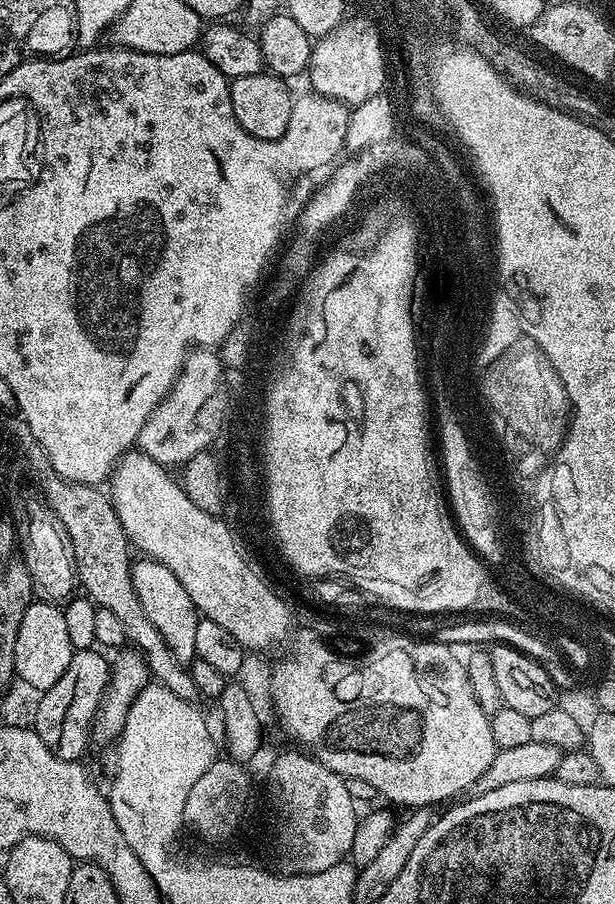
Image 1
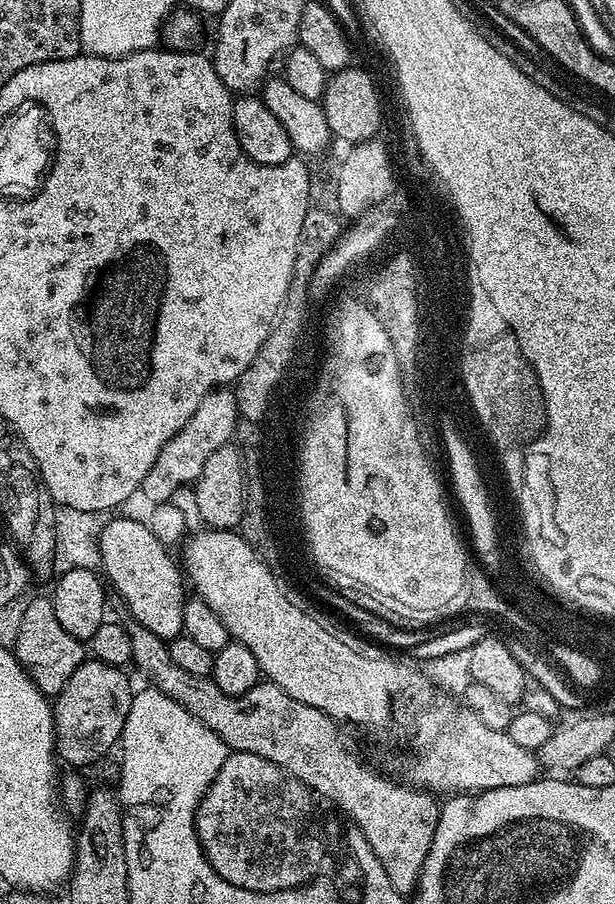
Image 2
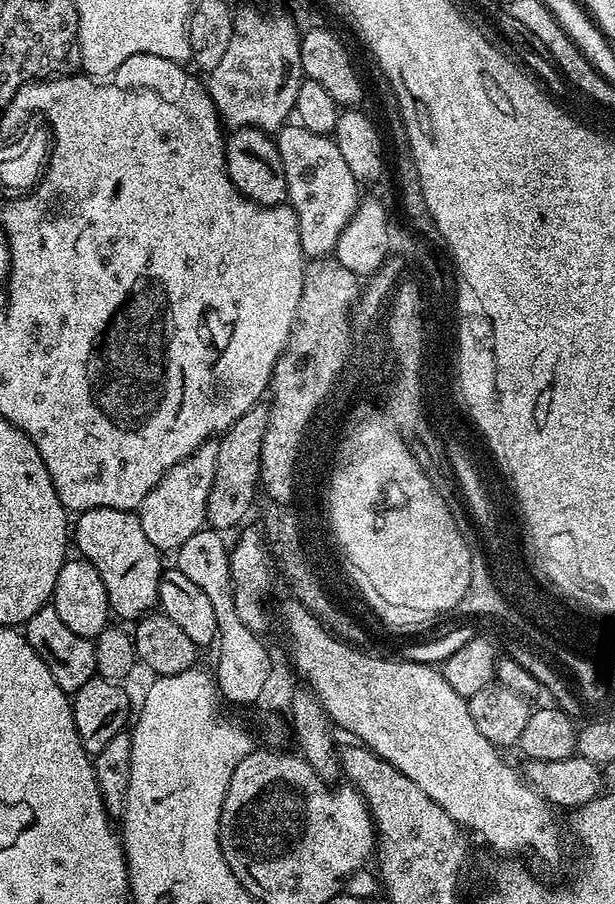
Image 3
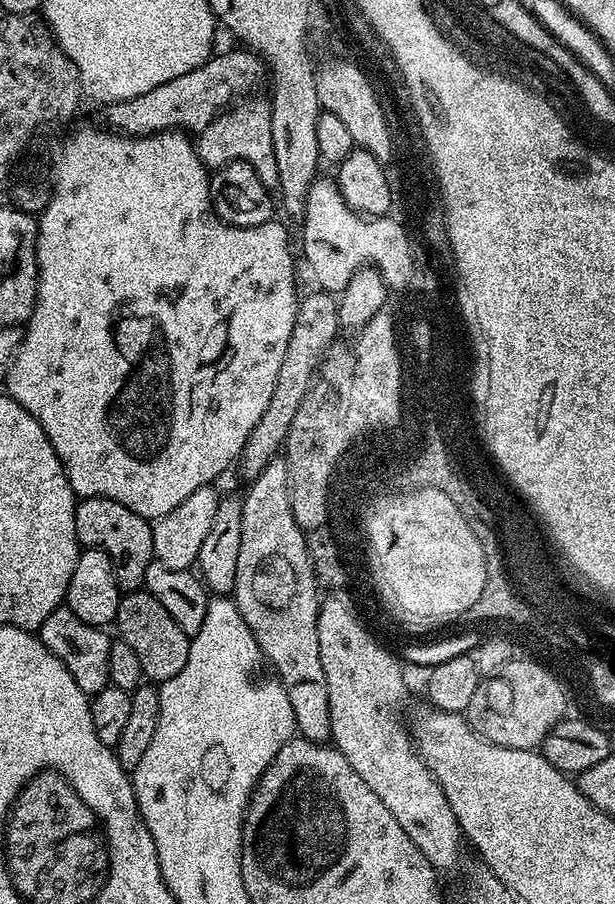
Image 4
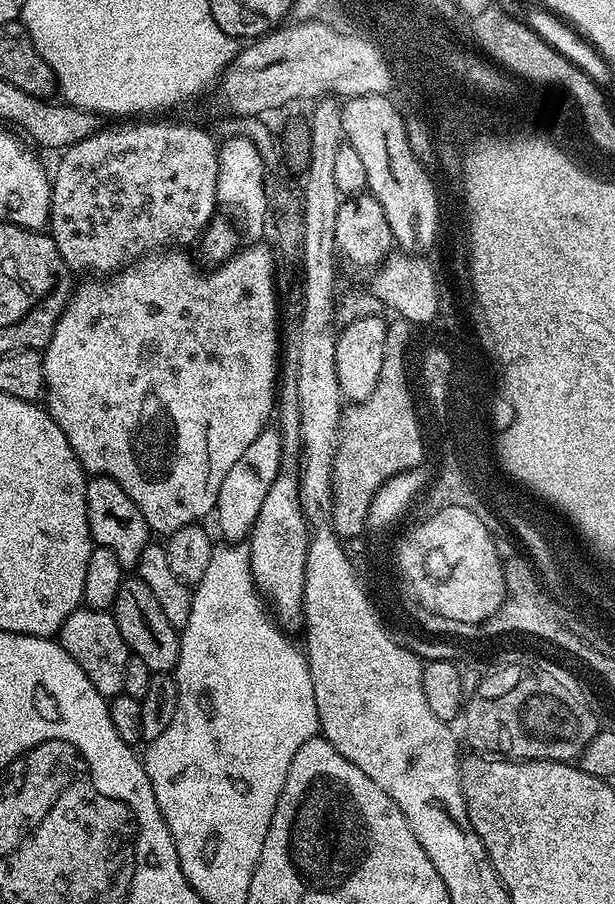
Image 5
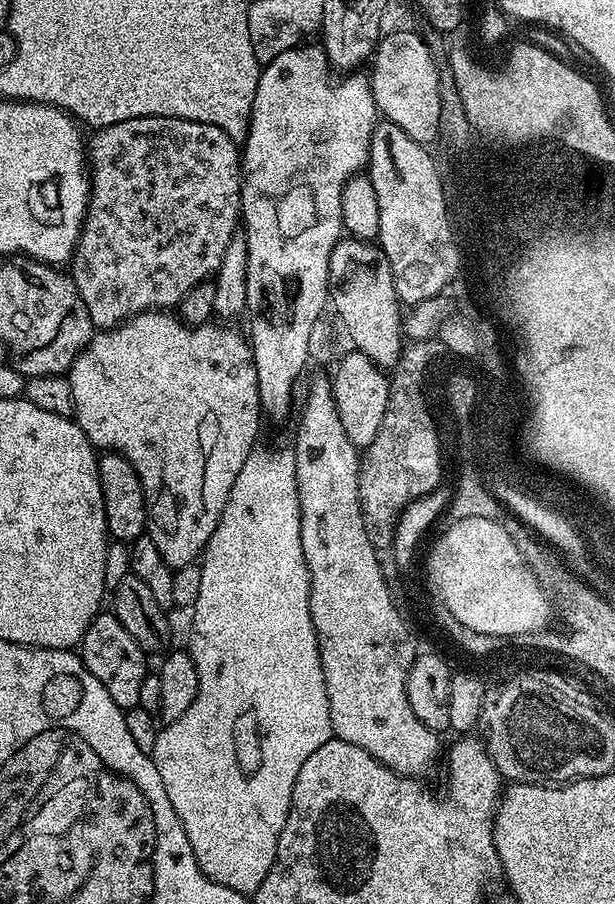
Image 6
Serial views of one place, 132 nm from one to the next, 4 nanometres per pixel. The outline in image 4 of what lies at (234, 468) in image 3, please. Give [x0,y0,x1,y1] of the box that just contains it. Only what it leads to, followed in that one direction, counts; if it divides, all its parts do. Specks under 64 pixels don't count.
[238,290,341,482]

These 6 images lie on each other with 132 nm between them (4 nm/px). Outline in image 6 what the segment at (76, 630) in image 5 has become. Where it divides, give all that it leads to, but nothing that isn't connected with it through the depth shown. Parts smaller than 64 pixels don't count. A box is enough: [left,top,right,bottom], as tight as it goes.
[78,610,150,710]

